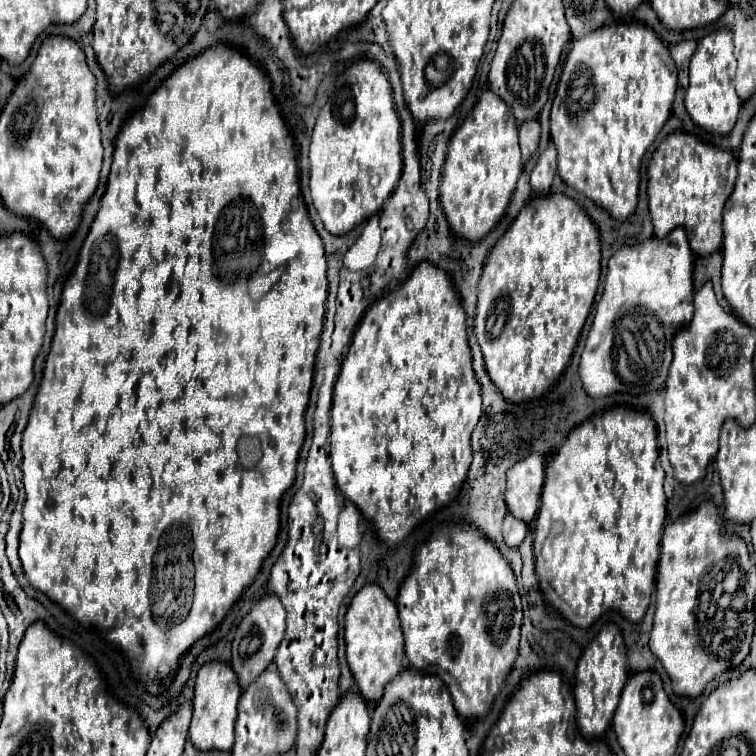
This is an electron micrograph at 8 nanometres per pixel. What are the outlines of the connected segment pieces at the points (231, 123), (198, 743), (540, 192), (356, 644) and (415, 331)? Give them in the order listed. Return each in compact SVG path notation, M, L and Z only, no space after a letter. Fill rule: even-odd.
M216 44L176 68L150 96L148 104L128 116L116 138L102 208L82 244L74 276L64 286L42 384L22 438L26 502L20 532L20 560L24 574L36 590L60 604L82 626L106 632L106 640L126 656L132 676L142 684L148 680L162 682L178 672L180 658L196 640L220 626L242 592L252 584L264 558L276 544L280 532L280 498L290 484L294 484L298 452L306 436L304 412L310 398L314 358L324 324L328 298L326 282L324 244L308 218L298 184L294 140L274 104L272 84L262 68L248 56L224 44ZM278 268L282 268L280 280L260 300L252 300L248 282L254 276L264 276ZM174 524L190 528L190 540L194 540L194 552L190 552L194 576L190 576L190 608L186 608L186 616L174 620L174 624L162 632L162 628L154 624L154 616L150 616L154 614L150 612L150 584L154 584L154 552L158 552L158 544L162 544L162 532L174 528Z
M208 662L198 670L194 686L194 716L190 724L190 742L196 750L232 750L236 706L242 690L232 668L224 662Z
M550 144L540 154L538 164L530 176L530 184L532 184L536 196L546 196L550 192L550 184L552 184L554 174L556 174L556 148L554 148L554 144Z
M366 584L352 600L346 612L346 660L354 682L366 702L378 702L386 684L402 672L404 664L404 634L400 630L400 618L396 604L384 594L378 584Z
M422 262L404 284L384 294L364 314L344 358L332 402L330 460L336 484L344 498L374 524L378 540L388 548L402 544L420 522L460 494L472 460L470 436L480 416L480 384L472 370L466 312L448 274Z

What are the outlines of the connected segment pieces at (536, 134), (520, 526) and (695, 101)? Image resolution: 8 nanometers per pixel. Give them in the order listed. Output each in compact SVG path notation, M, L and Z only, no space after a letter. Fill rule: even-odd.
M528 120L520 126L520 148L522 148L522 160L528 162L530 156L538 150L540 140L540 124L538 120Z
M506 514L502 532L504 532L504 542L506 542L510 548L518 548L518 546L524 542L524 538L526 538L528 526L526 526L522 520L516 520L512 514Z
M728 28L710 34L708 38L698 42L698 48L690 62L690 88L686 90L686 110L696 126L704 128L706 132L726 136L736 124L740 112L740 98L734 90L734 72L736 72L736 58L734 58L734 44L732 32Z

